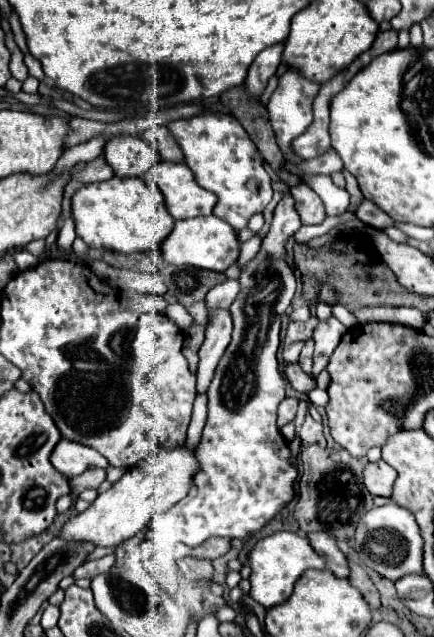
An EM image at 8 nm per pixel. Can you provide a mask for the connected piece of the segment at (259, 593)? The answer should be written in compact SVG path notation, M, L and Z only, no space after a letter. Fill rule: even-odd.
M279 531L255 543L255 547L249 553L249 565L251 565L249 597L269 609L291 597L293 585L303 575L303 571L325 569L325 559L321 559L321 555L317 555L309 547L309 541L305 537L299 537L297 533L289 533L289 531Z

